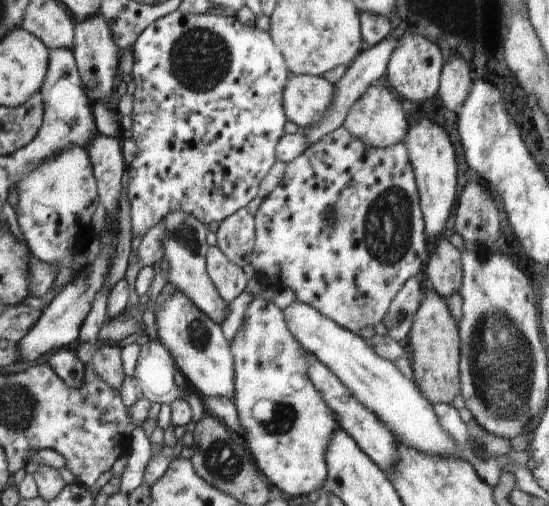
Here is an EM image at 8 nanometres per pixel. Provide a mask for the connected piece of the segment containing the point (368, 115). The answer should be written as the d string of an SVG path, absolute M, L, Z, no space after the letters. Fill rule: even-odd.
M370 84L366 92L350 107L343 122L343 127L352 136L359 138L369 147L387 147L397 142L404 142L409 124L405 116L406 109L398 101L392 89L378 84Z

